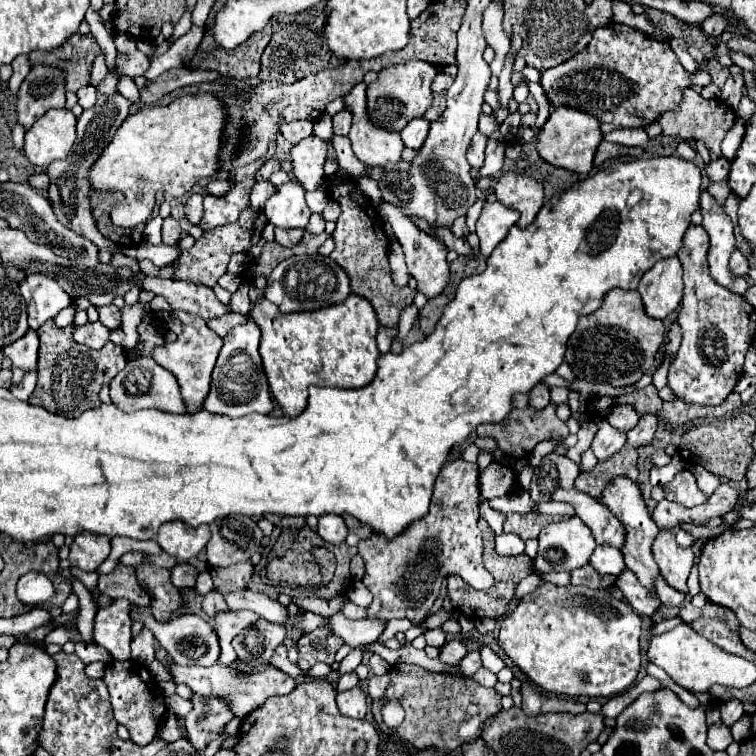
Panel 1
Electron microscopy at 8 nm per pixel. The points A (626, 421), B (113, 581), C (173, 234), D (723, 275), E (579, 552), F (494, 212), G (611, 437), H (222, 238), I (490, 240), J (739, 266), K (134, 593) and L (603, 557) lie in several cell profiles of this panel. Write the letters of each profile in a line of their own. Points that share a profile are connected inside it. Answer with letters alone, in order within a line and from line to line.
A
B K
C
D
E
F I
G
H
J
L

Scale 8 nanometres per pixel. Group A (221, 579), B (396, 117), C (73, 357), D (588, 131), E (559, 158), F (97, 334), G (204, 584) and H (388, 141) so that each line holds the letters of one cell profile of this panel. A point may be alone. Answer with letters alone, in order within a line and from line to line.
A
B
C
D E
F
G
H

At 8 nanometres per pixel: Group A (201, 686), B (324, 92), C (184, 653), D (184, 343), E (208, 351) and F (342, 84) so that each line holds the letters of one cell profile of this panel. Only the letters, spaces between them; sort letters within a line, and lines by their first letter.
A
B F
C
D E

